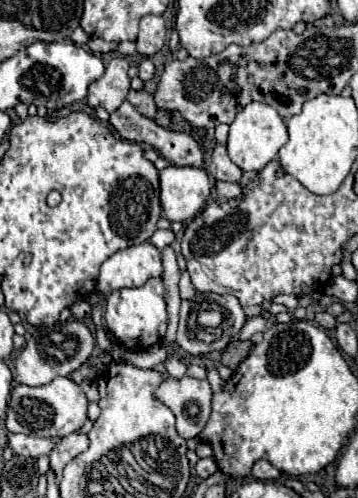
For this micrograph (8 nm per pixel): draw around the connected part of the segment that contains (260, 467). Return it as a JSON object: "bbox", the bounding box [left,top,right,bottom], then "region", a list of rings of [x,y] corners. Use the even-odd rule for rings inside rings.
{"bbox":[251,459,281,481],"region":[[[261,459],[261,461],[257,461],[257,463],[253,465],[251,477],[259,479],[259,481],[277,481],[277,479],[281,479],[281,471],[275,469],[269,461]]]}

